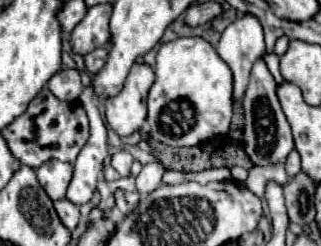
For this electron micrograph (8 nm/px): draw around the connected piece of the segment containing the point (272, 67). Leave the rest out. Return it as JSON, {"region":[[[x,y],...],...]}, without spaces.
{"region":[[[266,54],[264,56],[264,62],[266,62],[266,66],[268,66],[268,70],[272,72],[272,76],[274,76],[274,80],[278,82],[278,84],[282,84],[284,80],[282,80],[282,74],[280,74],[280,70],[278,70],[278,56],[276,54]]]}

